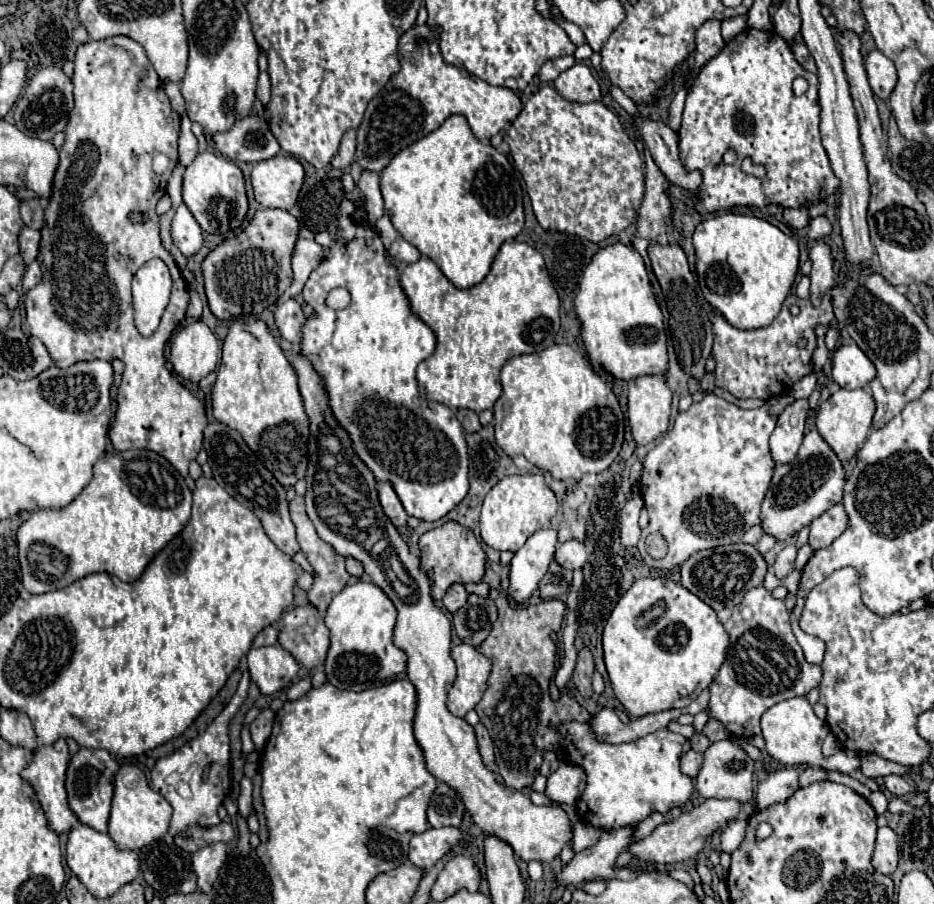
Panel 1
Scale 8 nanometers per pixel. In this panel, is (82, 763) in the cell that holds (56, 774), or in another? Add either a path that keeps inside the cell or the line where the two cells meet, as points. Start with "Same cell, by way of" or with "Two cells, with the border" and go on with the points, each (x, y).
Two cells, with the border (71, 756), (65, 784), (70, 809), (76, 813), (79, 822)

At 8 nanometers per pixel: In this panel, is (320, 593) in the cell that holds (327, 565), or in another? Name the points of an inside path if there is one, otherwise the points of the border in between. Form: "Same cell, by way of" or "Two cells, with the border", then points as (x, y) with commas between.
Same cell, by way of (324, 579)

